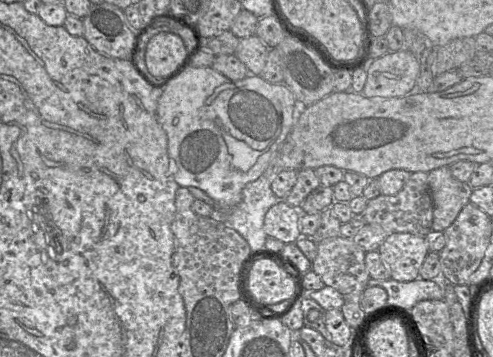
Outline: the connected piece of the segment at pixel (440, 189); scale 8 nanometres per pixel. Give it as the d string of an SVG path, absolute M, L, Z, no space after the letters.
M439 167L428 172L428 184L433 200L431 231L444 231L470 202L473 188L457 180L449 167Z

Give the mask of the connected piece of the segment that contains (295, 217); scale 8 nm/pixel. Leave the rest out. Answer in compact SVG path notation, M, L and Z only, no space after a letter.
M279 200L269 208L264 218L264 231L272 237L286 243L295 243L300 238L301 212L284 200Z

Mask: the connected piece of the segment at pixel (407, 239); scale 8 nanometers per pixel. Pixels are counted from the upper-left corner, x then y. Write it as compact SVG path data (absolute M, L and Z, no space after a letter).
M391 233L377 251L389 269L390 278L408 282L419 278L420 267L430 250L425 236Z

